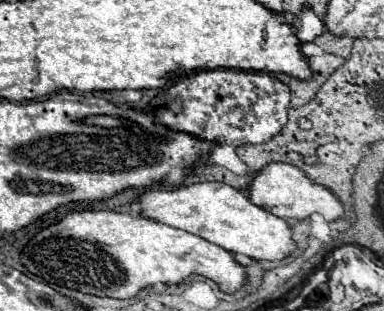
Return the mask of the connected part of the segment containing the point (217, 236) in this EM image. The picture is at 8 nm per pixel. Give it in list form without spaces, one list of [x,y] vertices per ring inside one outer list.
[[[195,183],[179,189],[155,189],[143,193],[139,203],[141,213],[149,219],[205,237],[231,253],[243,253],[257,261],[281,261],[297,247],[285,219],[257,207],[245,193],[225,183]]]

